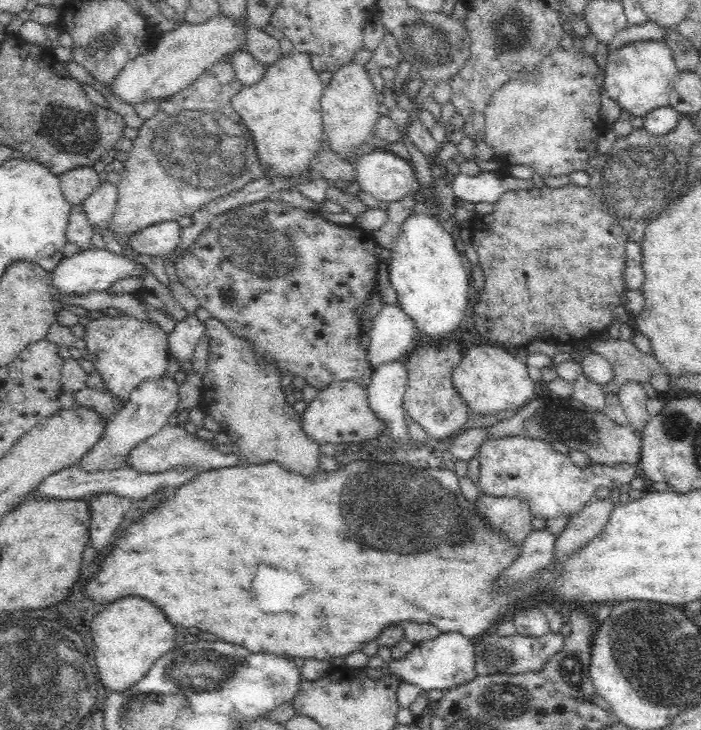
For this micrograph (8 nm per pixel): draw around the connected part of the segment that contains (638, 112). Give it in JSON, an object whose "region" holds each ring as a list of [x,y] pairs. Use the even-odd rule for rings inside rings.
{"region":[[[663,40],[636,41],[609,51],[603,87],[621,110],[632,117],[643,117],[655,108],[669,105],[672,81],[678,73],[674,55]]]}

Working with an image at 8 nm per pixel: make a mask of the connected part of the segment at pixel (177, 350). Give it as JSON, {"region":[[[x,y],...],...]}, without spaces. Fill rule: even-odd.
{"region":[[[188,315],[186,319],[177,320],[175,328],[169,333],[169,355],[178,359],[180,366],[185,361],[192,362],[195,346],[204,334],[204,321],[200,321],[196,315]]]}

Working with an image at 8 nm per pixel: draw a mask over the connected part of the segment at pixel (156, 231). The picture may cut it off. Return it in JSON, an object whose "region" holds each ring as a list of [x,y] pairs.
{"region":[[[176,220],[164,221],[132,234],[128,244],[138,254],[162,256],[169,254],[180,242],[182,227]]]}

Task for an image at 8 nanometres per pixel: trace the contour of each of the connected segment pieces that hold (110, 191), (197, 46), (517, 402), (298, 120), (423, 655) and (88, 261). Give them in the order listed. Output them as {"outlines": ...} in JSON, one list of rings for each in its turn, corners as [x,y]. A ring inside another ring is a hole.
{"outlines":[[[[104,181],[80,205],[88,222],[95,228],[108,229],[117,203],[117,185]]],[[[222,13],[200,24],[183,23],[176,30],[159,33],[153,49],[128,62],[108,87],[114,96],[136,108],[148,101],[167,99],[191,85],[215,62],[240,49],[246,40],[246,30],[241,22],[235,22]]],[[[478,344],[472,346],[453,372],[452,383],[462,400],[476,414],[492,414],[520,408],[535,395],[535,382],[527,372],[527,366],[517,362],[514,351],[498,344]]],[[[293,50],[289,54],[280,55],[280,58],[275,63],[265,65],[264,76],[258,82],[255,82],[250,86],[243,86],[240,89],[240,92],[237,92],[232,97],[231,105],[234,107],[236,113],[238,113],[238,116],[240,116],[241,124],[243,124],[244,128],[248,130],[249,136],[254,142],[254,146],[257,148],[260,163],[262,165],[266,165],[266,175],[268,175],[268,177],[293,177],[296,175],[303,175],[315,167],[313,163],[315,162],[316,157],[318,157],[318,151],[321,150],[323,134],[321,98],[324,86],[322,86],[322,81],[320,81],[320,77],[318,77],[318,73],[318,71],[315,71],[312,68],[311,60],[308,54]]],[[[441,633],[437,638],[416,644],[404,658],[391,660],[389,668],[390,674],[416,685],[421,691],[440,689],[445,692],[477,677],[474,672],[475,645],[472,639],[465,638],[462,634]]],[[[92,248],[81,250],[70,257],[64,257],[52,270],[50,282],[61,292],[65,292],[70,296],[84,296],[89,292],[99,290],[107,290],[114,282],[124,277],[144,278],[146,267],[140,262],[134,261],[128,255],[118,255],[112,253],[107,248]]]]}

